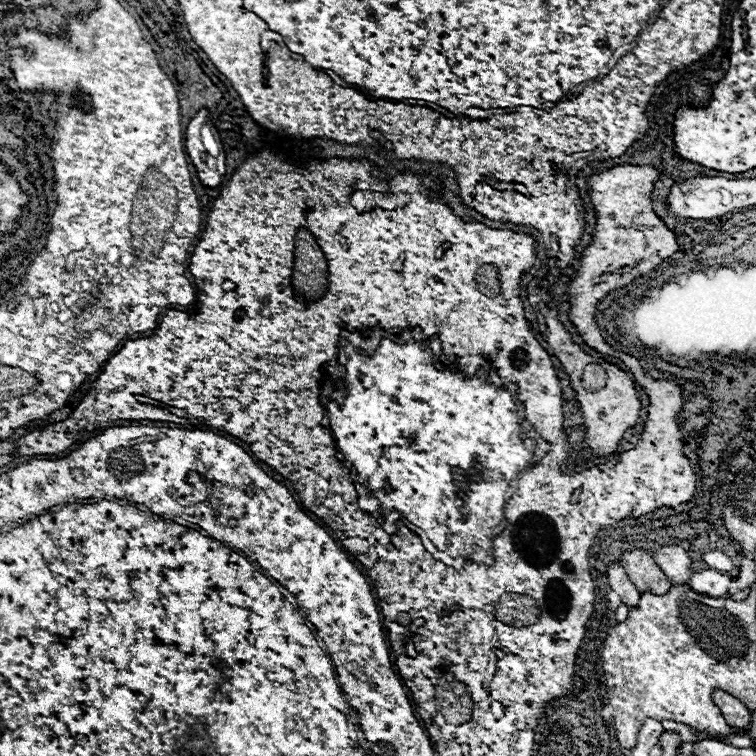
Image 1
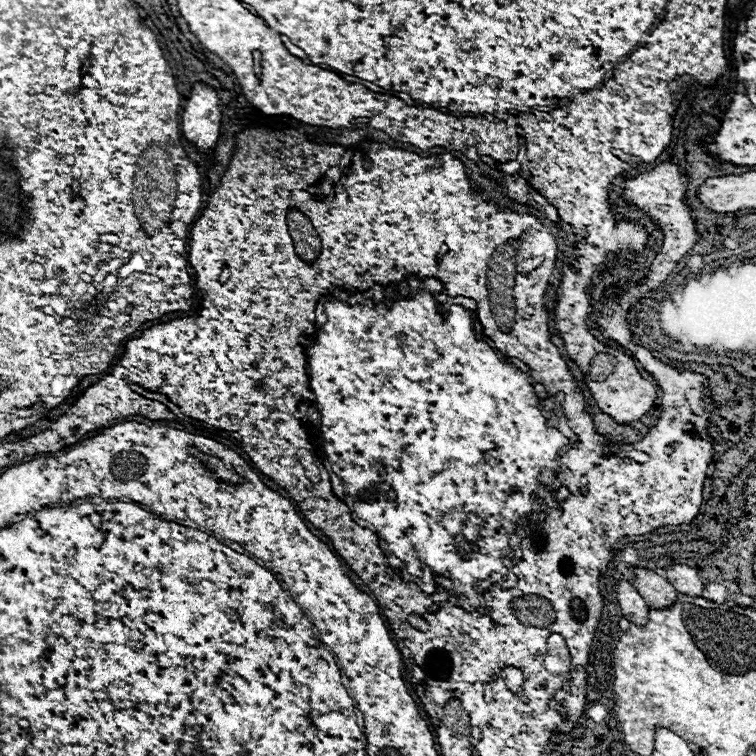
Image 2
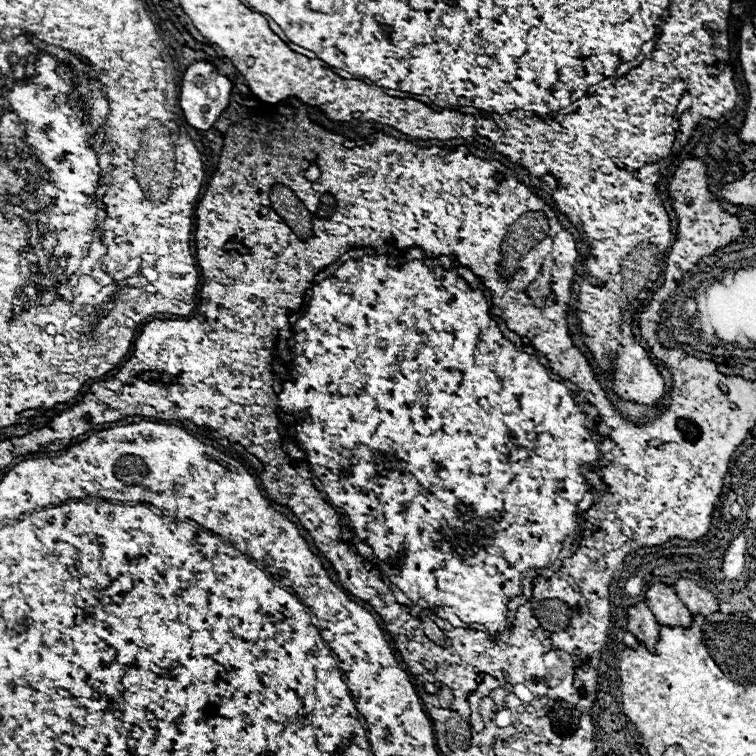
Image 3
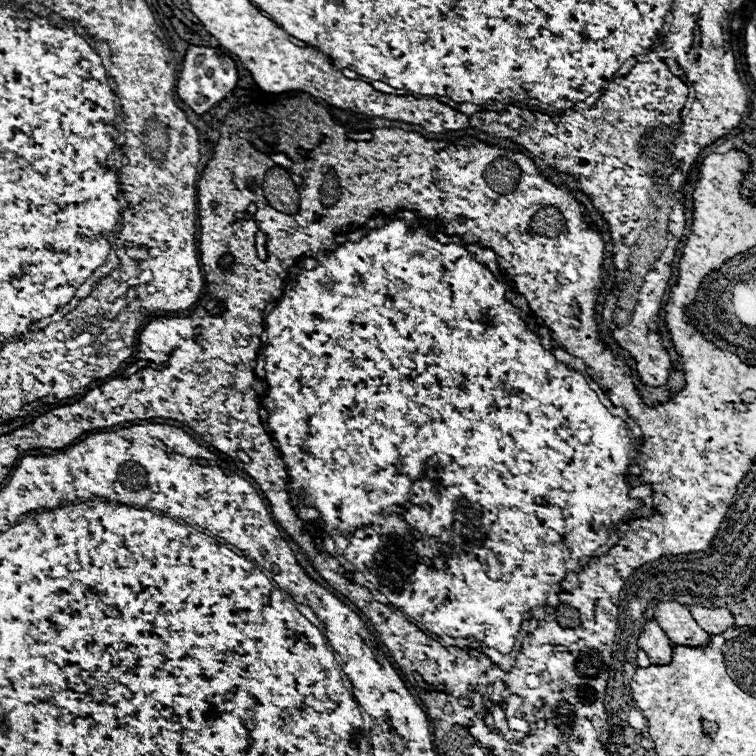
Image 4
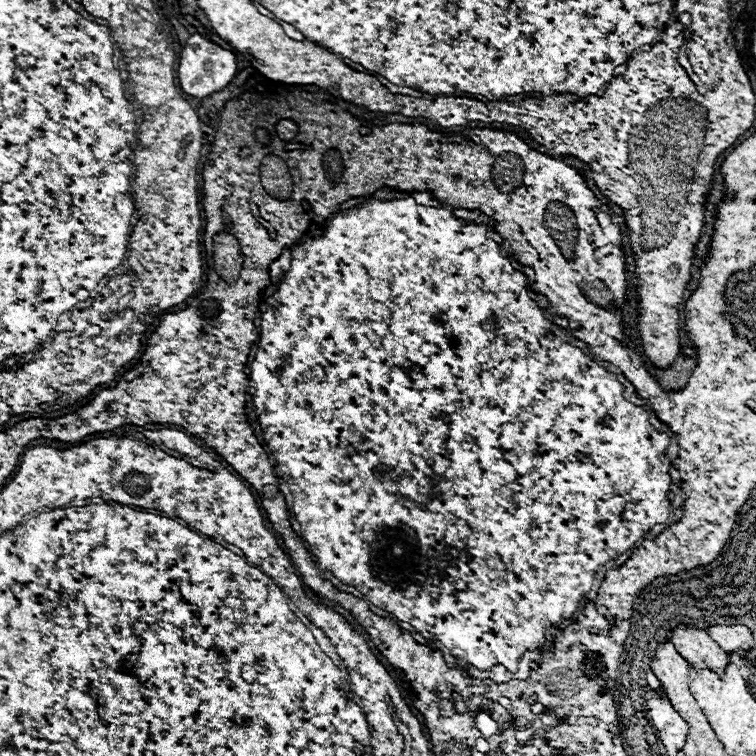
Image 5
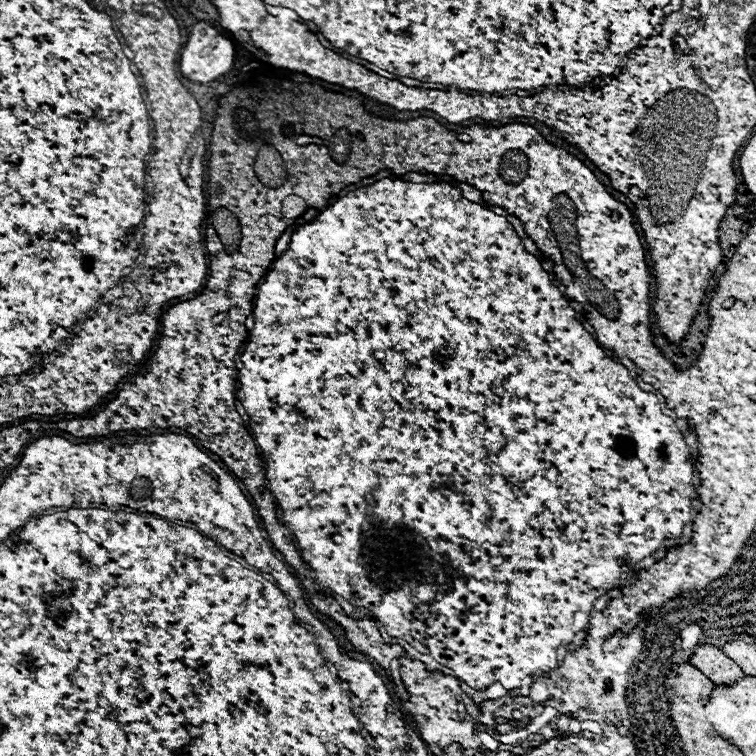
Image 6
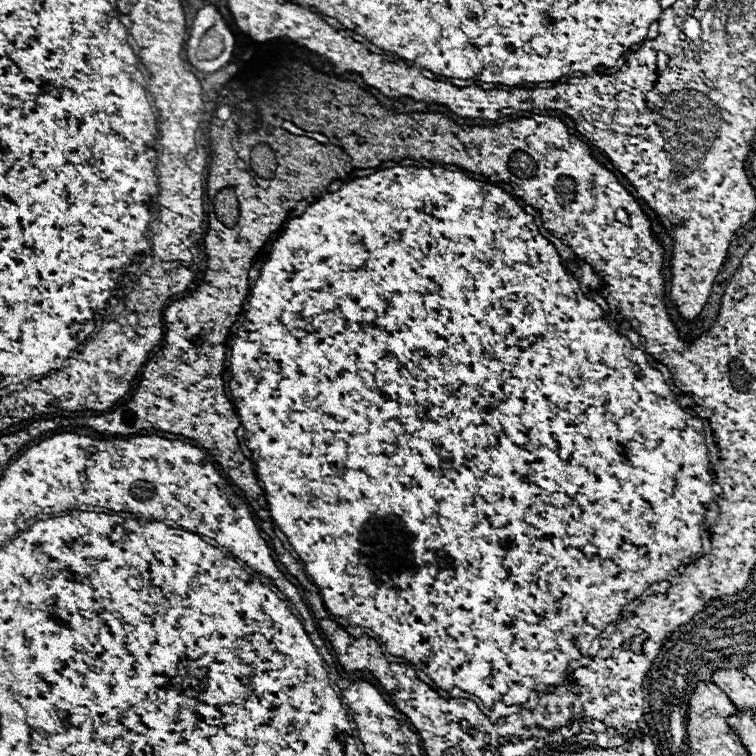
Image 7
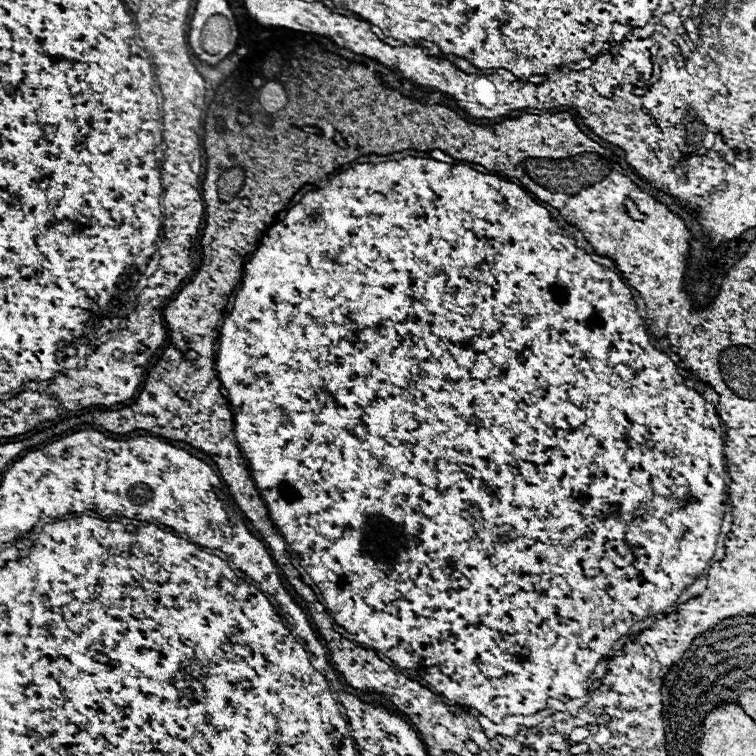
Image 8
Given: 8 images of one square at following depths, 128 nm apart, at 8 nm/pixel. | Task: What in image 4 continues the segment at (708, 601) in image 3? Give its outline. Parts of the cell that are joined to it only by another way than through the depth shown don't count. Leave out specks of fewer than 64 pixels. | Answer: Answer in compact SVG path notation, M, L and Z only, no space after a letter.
M692 606L690 608L694 620L708 632L708 634L722 634L726 632L728 628L736 626L736 620L734 616L724 610L724 608L716 608L716 610L708 610L708 608L702 608L702 606Z

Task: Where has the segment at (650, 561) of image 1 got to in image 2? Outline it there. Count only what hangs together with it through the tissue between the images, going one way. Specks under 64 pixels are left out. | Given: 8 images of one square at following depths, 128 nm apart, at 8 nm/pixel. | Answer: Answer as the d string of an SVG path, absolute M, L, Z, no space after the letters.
M644 568L636 570L634 588L644 596L646 604L650 608L660 608L660 610L670 608L678 598L678 592L664 576L660 576L652 570L644 570Z

